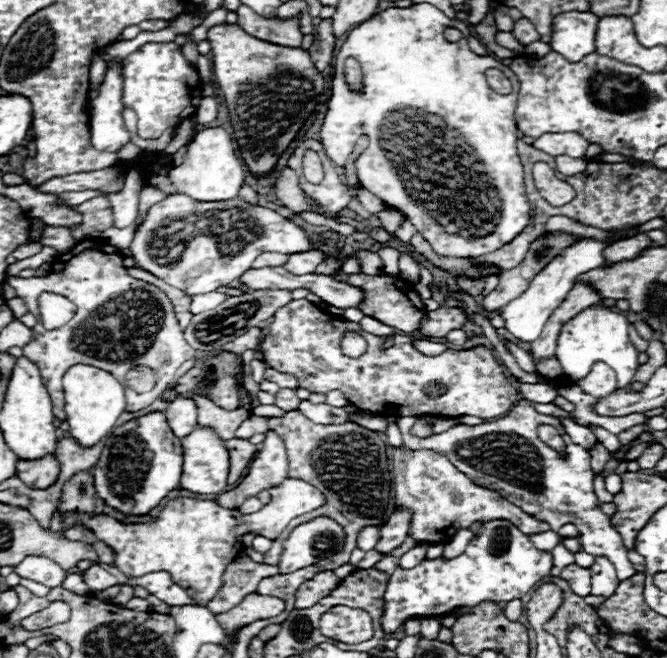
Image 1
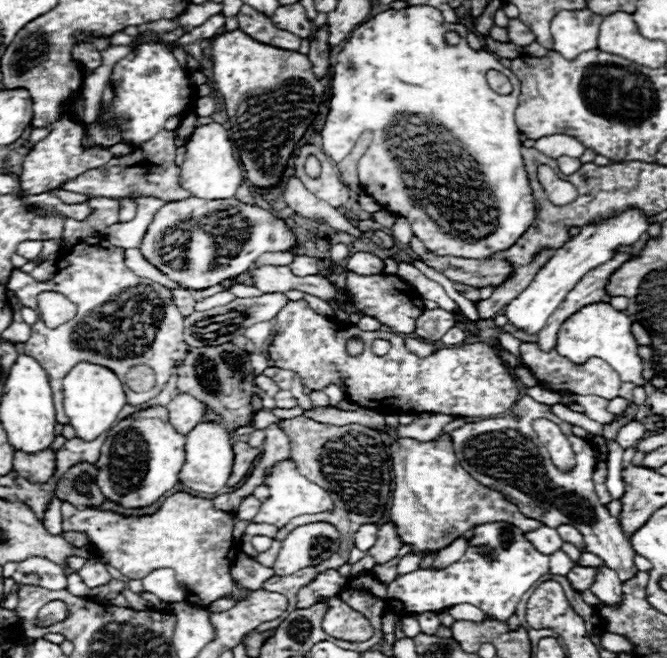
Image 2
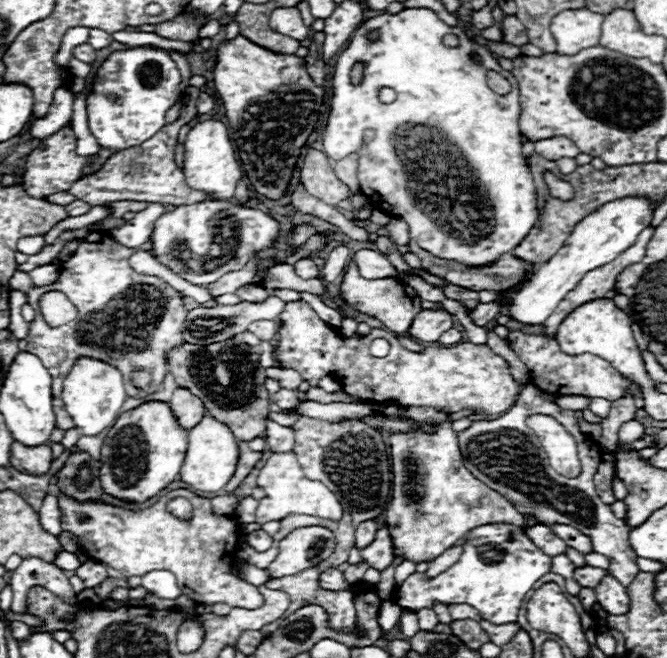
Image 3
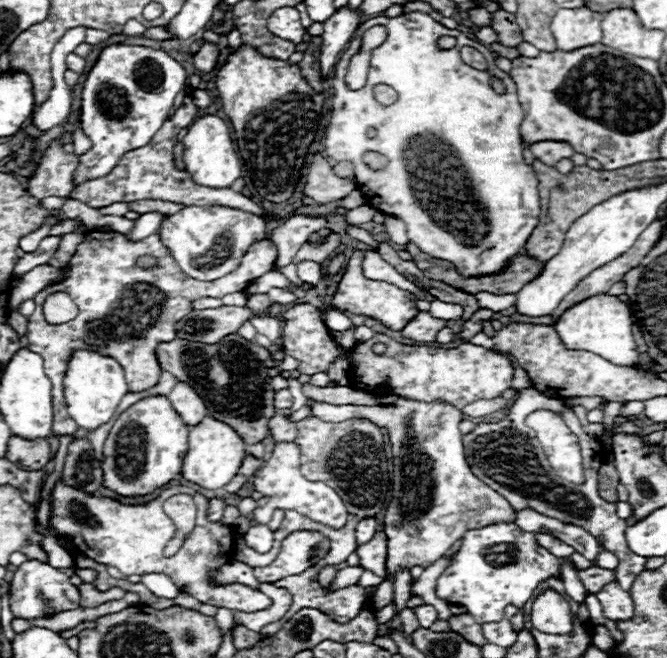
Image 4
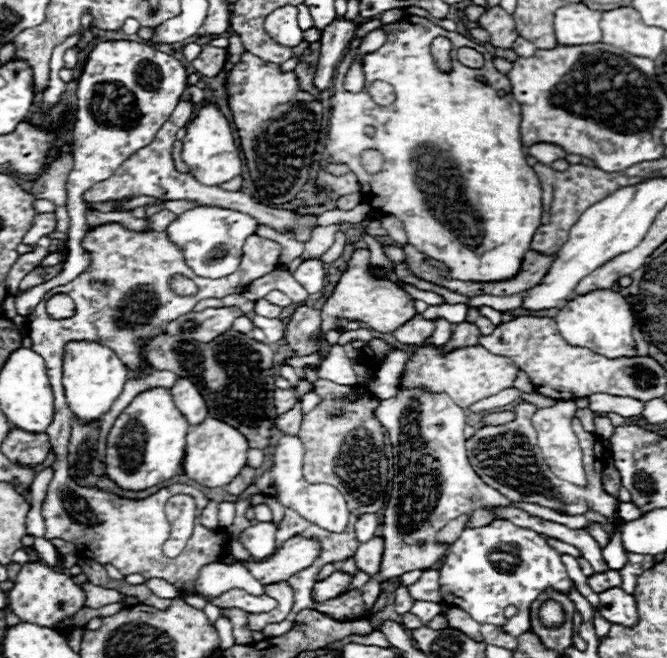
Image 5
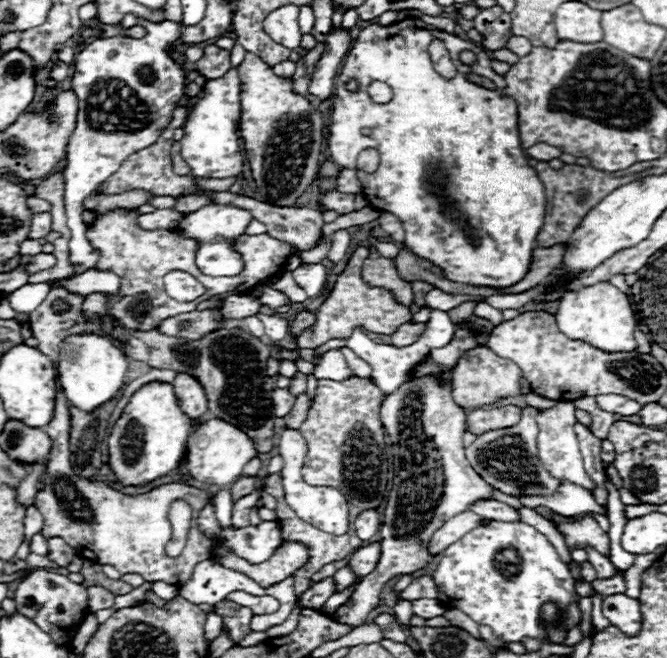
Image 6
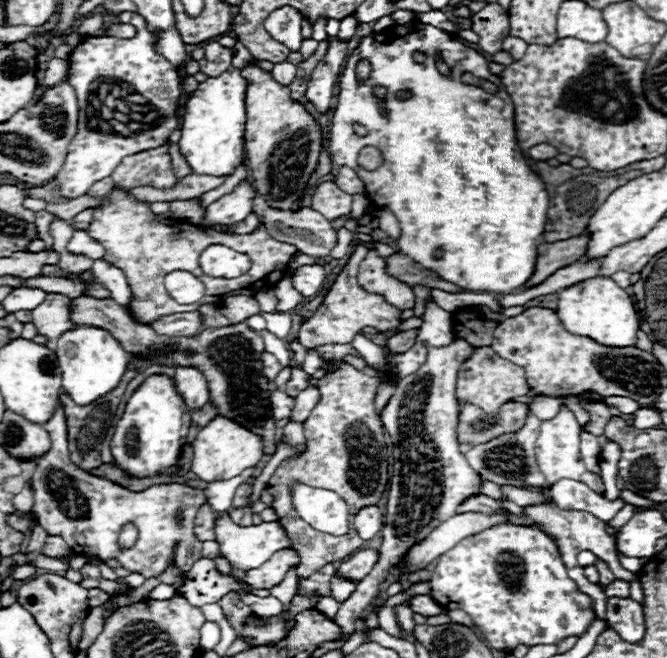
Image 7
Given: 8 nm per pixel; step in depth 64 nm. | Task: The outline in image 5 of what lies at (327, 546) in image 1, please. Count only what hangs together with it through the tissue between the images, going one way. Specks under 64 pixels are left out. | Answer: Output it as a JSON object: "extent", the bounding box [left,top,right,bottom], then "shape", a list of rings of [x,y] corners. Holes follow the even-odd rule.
{"extent":[244,536,322,584],"shape":[[[292,536],[268,562],[260,562],[260,564],[244,562],[244,564],[260,584],[276,584],[312,566],[312,562],[320,556],[320,550],[322,546],[318,540]]]}

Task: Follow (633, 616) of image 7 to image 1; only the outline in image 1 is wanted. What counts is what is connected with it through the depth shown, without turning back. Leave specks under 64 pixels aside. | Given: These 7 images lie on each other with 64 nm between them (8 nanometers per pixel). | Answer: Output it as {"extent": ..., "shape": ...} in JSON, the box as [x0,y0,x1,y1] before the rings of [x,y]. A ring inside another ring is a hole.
{"extent":[590,556,620,596],"shape":[[[594,556],[594,564],[590,566],[592,572],[592,594],[594,596],[612,596],[620,584],[616,578],[616,570],[606,556]]]}

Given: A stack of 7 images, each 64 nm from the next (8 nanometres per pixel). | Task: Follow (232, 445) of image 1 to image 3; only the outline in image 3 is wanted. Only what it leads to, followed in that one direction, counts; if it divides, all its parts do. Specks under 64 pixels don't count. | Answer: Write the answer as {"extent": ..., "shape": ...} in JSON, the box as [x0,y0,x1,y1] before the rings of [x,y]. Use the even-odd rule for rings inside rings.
{"extent":[226,440,262,492],"shape":[[[240,440],[238,446],[240,446],[240,458],[238,458],[238,464],[236,464],[236,474],[230,478],[230,482],[228,482],[228,486],[226,486],[228,492],[236,490],[238,484],[250,474],[250,470],[254,468],[254,464],[262,458],[262,452],[250,450],[250,448],[248,448],[248,442],[242,442],[242,440]]]}

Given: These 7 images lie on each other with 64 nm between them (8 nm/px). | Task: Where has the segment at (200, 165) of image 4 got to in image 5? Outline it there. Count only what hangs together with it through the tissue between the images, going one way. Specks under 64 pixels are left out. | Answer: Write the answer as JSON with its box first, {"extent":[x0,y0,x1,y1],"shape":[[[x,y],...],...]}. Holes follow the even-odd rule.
{"extent":[182,104,242,186],"shape":[[[204,104],[194,120],[186,126],[186,136],[182,138],[182,160],[188,164],[190,174],[204,186],[220,186],[242,172],[242,158],[234,144],[230,122],[220,114],[214,104]]]}

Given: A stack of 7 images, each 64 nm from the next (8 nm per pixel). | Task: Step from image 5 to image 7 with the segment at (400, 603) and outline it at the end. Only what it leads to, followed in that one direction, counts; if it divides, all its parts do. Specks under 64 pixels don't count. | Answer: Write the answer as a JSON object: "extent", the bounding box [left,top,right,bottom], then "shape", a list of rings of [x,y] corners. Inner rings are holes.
{"extent":[396,604,414,634],"shape":[[[398,604],[396,606],[396,620],[398,620],[398,624],[400,624],[400,628],[404,630],[404,632],[408,632],[408,634],[412,634],[414,632],[414,620],[412,620],[412,610],[410,610],[410,606],[408,604]]]}

